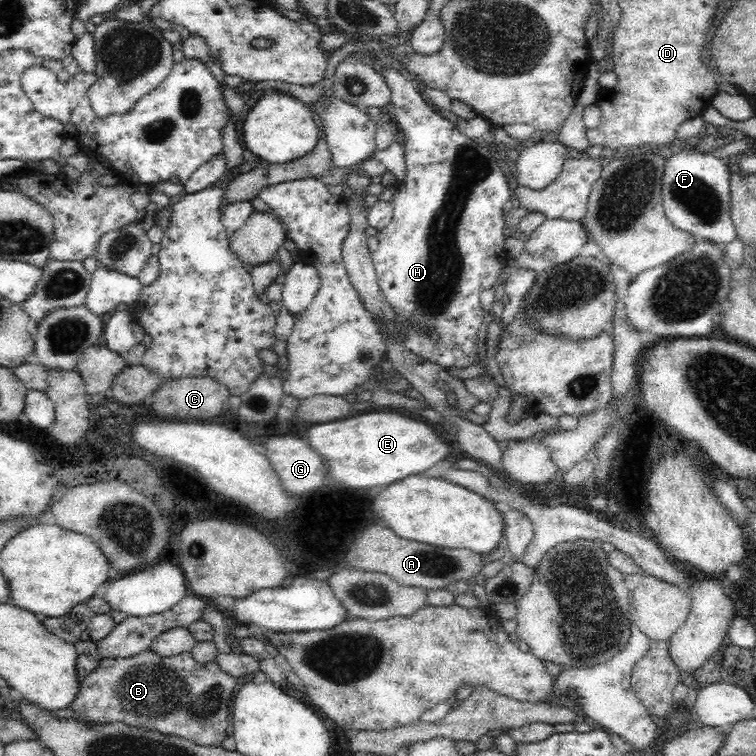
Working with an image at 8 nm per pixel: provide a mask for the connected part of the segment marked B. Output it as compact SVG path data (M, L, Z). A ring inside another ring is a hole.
M144 650L132 658L103 658L92 674L79 683L77 693L67 704L74 712L73 719L82 724L112 724L121 722L142 728L148 732L159 732L166 736L178 736L198 746L218 746L227 737L230 724L230 707L237 677L220 670L215 661L198 664L191 654L178 654L172 658L160 658L151 650Z

